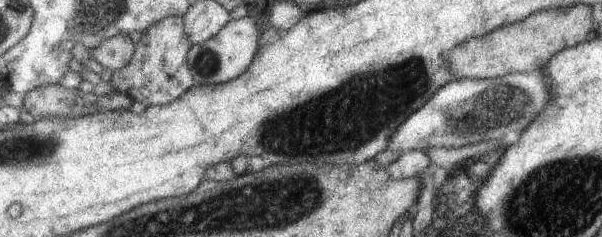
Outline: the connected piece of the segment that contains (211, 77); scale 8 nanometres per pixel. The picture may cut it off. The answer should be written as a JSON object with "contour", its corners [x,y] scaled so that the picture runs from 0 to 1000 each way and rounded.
{"contour":[[[410,68],[395,84],[385,80],[362,152],[349,160],[346,177],[322,186],[316,219],[316,270],[327,346],[336,359],[357,359],[399,329],[424,266],[432,219],[435,148],[429,80]]]}

